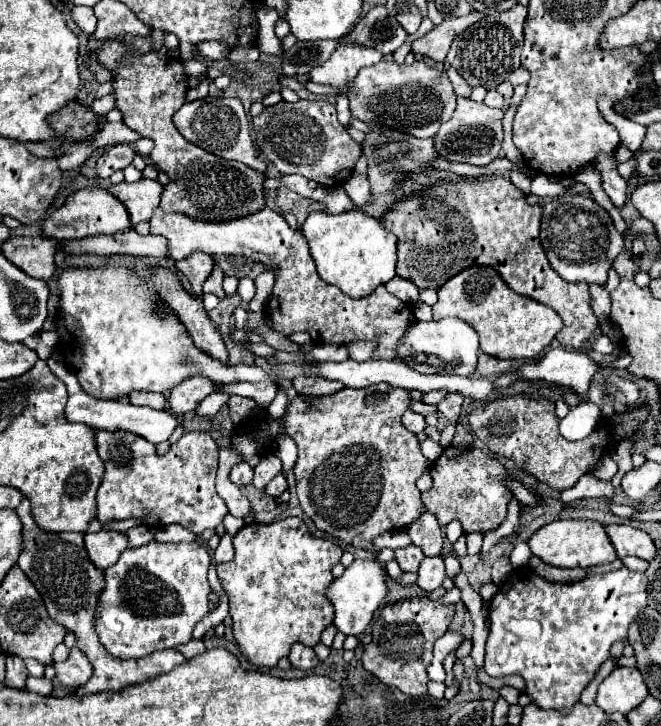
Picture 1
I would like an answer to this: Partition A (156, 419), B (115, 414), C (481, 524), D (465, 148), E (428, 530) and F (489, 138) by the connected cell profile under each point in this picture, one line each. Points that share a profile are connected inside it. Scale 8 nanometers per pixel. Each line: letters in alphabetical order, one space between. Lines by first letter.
A B
C
D F
E

